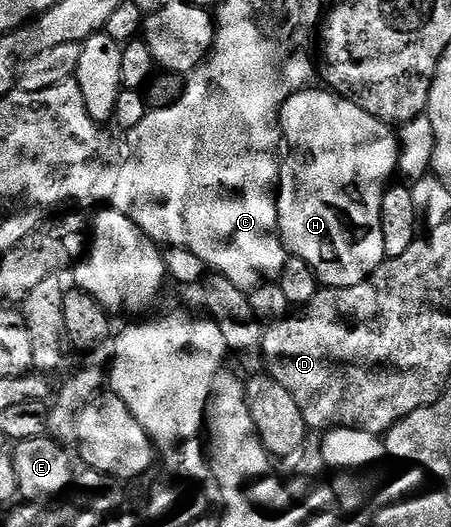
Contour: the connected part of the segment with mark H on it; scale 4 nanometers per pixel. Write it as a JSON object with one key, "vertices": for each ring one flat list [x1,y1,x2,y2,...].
{"vertices":[[297,89,286,99,281,106,281,133,284,142,289,147,289,156,284,156,281,165,281,178,277,192,277,234,281,237,281,244,285,246,289,255,299,257,315,269,317,279,325,287,354,287,359,285,367,276,377,268,380,263,385,262,385,250,383,249,383,225,381,224,381,210,383,209,383,193,385,188,390,186,389,179,399,171,401,162,401,144,399,135,390,124,385,123,382,119,371,117,367,109,355,105,350,99,344,99,328,89,313,91,314,89]]}

